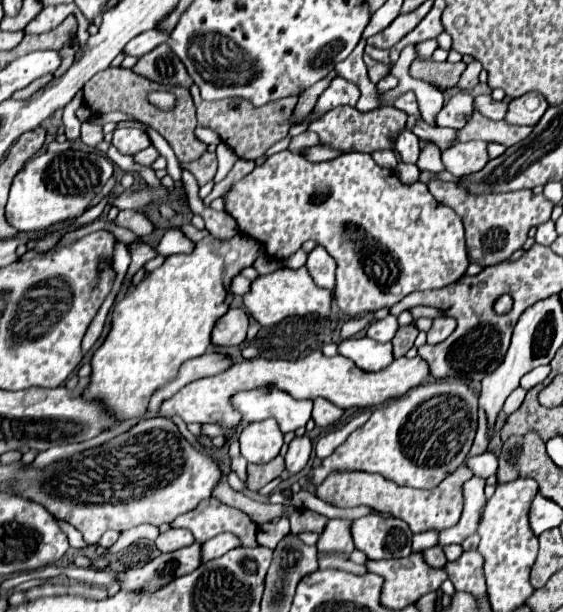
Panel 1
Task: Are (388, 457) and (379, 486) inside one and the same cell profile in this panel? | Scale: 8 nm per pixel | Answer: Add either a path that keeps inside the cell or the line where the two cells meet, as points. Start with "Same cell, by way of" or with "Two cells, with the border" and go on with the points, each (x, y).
Two cells, with the border (326, 479), (332, 472), (358, 471), (376, 473), (386, 477), (389, 481), (397, 483), (397, 485), (415, 489), (433, 489), (437, 485)

